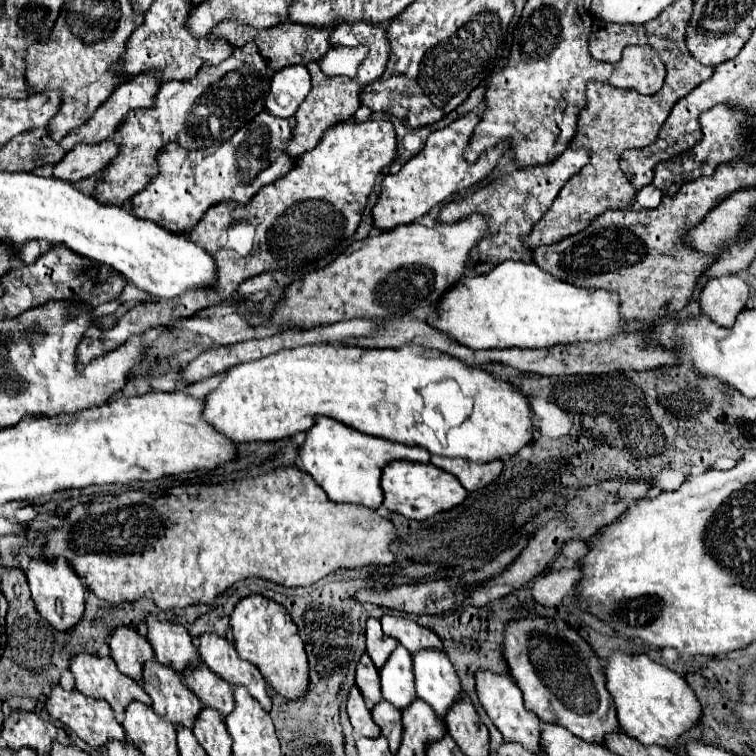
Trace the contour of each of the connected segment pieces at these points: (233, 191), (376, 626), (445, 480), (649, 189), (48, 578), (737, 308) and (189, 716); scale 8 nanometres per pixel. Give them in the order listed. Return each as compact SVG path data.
M261 111L229 141L213 143L195 151L187 151L175 143L165 145L165 149L157 155L157 177L149 181L149 187L131 197L133 213L181 235L189 233L205 211L221 201L249 203L263 185L273 183L293 167L295 159L285 153L291 131L291 121Z
M377 619L367 621L367 655L373 659L377 669L381 669L385 665L385 661L389 659L389 655L393 653L393 649L397 645L399 645L399 641L385 635L381 629L381 623Z
M391 461L381 475L381 487L385 491L383 507L391 513L399 513L407 519L429 519L435 513L449 511L467 499L467 491L451 473L437 469L431 463Z
M647 185L647 187L643 187L641 191L643 191L643 197L641 197L641 201L637 199L637 205L639 205L639 207L653 209L653 207L657 207L657 205L661 203L661 191L659 191L655 185Z
M59 557L55 561L33 559L27 567L27 581L31 587L31 599L35 603L35 611L57 631L71 631L83 617L85 611L85 585L75 575L71 565Z
M737 275L709 279L701 289L701 311L719 327L731 327L749 299L747 283Z
M157 661L145 663L143 689L153 699L153 711L173 725L193 727L201 707L201 701L183 685L181 675Z

